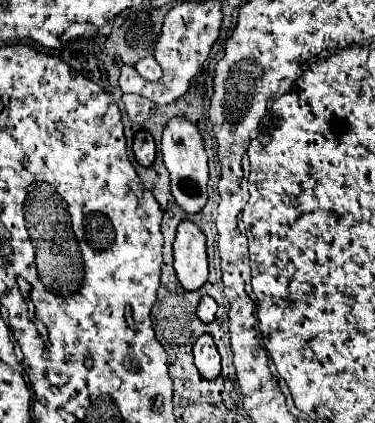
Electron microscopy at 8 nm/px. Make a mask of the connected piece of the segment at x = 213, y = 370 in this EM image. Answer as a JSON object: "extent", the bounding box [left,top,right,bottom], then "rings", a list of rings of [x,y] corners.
{"extent":[194,334,220,380],"rings":[[[204,334],[194,344],[194,364],[200,370],[200,374],[208,380],[220,376],[220,354],[216,350],[214,338],[210,334]]]}

